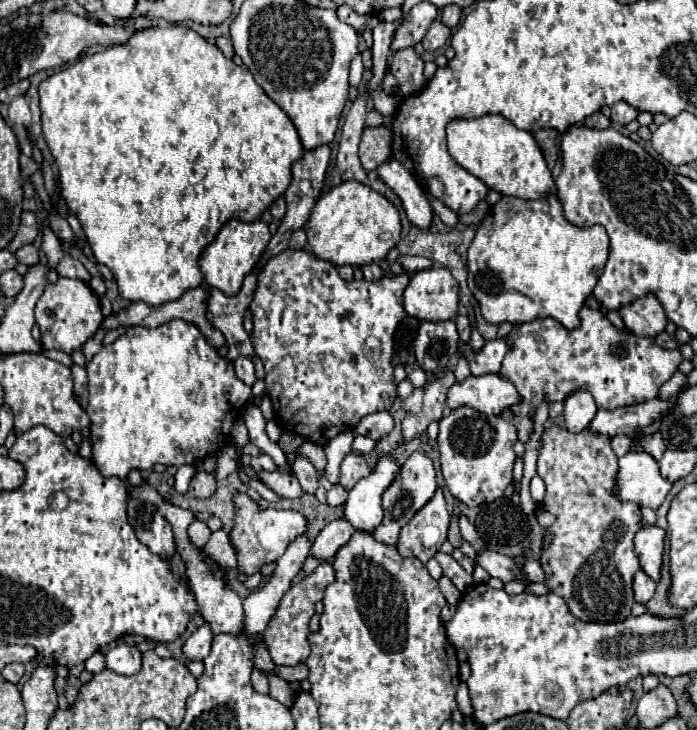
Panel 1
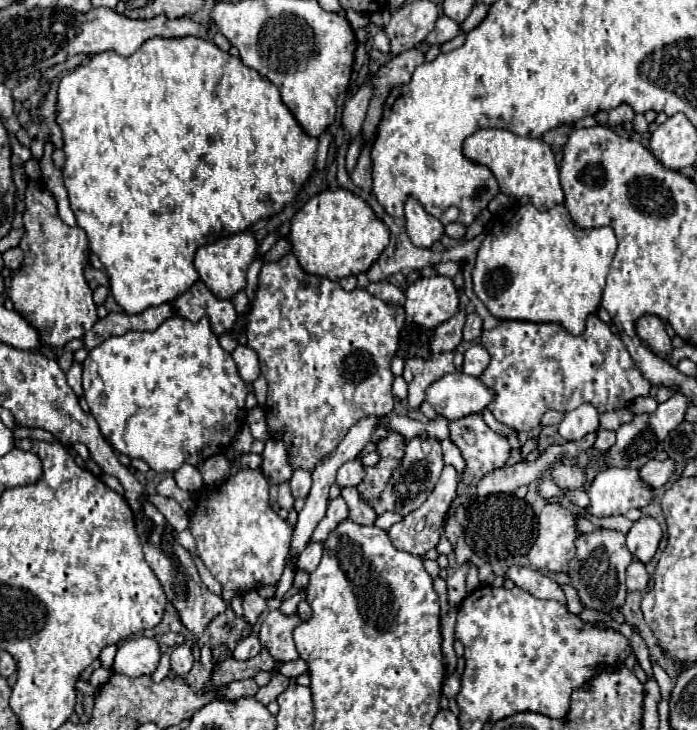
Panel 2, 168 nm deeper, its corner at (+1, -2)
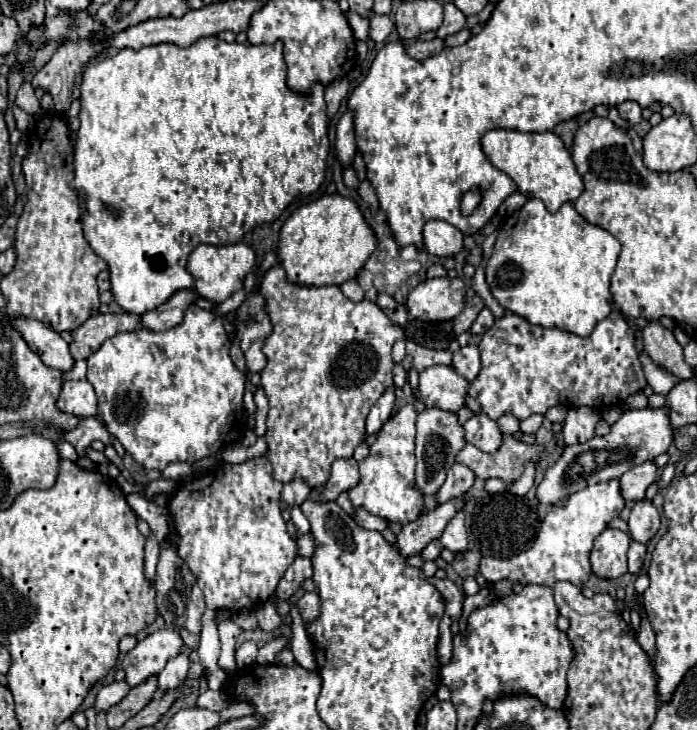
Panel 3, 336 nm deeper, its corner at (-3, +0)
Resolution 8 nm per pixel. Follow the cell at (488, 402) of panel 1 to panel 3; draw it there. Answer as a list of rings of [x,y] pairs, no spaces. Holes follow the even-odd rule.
[[[433,366],[419,374],[419,394],[427,408],[459,412],[465,406],[469,382],[451,366]]]

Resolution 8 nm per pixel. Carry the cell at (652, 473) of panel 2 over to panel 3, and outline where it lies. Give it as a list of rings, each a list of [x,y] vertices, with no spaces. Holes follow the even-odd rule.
[[[643,462],[631,468],[631,472],[623,474],[619,480],[623,484],[623,496],[627,496],[629,502],[639,502],[643,500],[645,490],[657,480],[657,466],[655,462]]]

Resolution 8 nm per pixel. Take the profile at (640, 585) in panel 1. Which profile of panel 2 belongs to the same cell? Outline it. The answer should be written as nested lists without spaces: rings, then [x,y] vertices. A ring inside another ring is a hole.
[[[633,560],[627,566],[627,588],[629,590],[643,590],[649,582],[649,574],[645,570],[645,564],[639,560]]]

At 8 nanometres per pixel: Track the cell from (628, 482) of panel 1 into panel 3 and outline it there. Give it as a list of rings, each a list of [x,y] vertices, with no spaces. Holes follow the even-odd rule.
[[[617,478],[609,482],[591,484],[571,494],[563,504],[555,504],[549,510],[549,514],[541,522],[541,530],[531,550],[525,550],[507,560],[483,558],[479,570],[489,582],[511,580],[511,582],[521,582],[523,586],[527,584],[553,586],[553,582],[567,580],[575,586],[581,586],[591,576],[589,552],[593,548],[593,540],[605,530],[605,524],[609,520],[621,514],[625,504],[627,500],[621,494],[621,482]]]

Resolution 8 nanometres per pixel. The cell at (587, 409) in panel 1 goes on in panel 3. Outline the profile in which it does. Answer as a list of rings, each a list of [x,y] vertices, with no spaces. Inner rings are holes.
[[[589,406],[569,408],[569,414],[563,422],[563,436],[565,444],[581,444],[595,436],[595,426],[601,420],[599,412]]]

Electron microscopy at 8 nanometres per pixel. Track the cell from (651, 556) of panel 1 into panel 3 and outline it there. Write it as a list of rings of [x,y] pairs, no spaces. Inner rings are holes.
[[[637,502],[631,510],[631,518],[629,518],[629,536],[635,542],[647,544],[659,530],[661,526],[661,518],[657,508],[651,502]]]

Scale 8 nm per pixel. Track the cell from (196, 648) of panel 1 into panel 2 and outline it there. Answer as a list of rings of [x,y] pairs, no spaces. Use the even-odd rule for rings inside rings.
[[[181,644],[173,648],[171,652],[171,674],[175,676],[185,676],[193,666],[193,652],[187,644]]]

